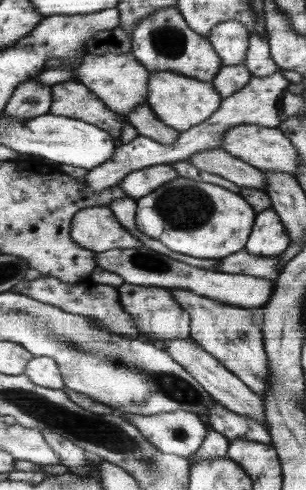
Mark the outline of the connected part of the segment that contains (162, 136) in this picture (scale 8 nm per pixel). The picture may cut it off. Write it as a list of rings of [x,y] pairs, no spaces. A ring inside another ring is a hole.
[[[147,102],[130,110],[125,117],[128,123],[136,128],[139,135],[152,138],[165,145],[172,145],[180,137],[180,131],[161,122]]]

